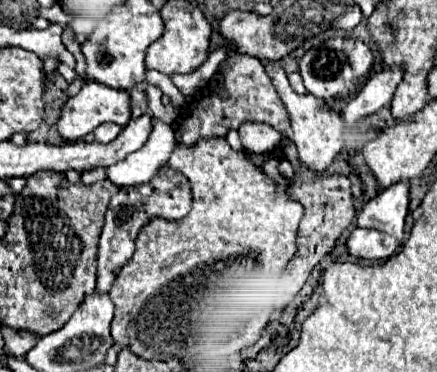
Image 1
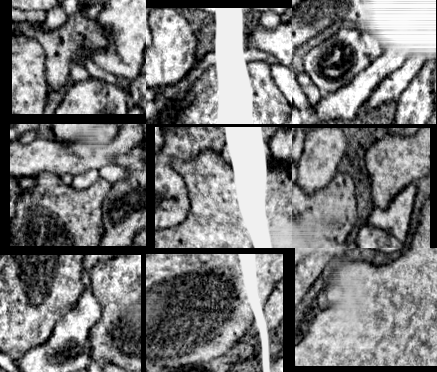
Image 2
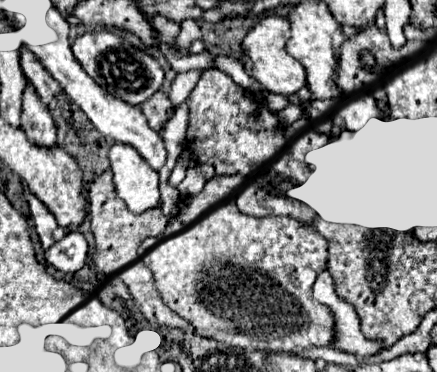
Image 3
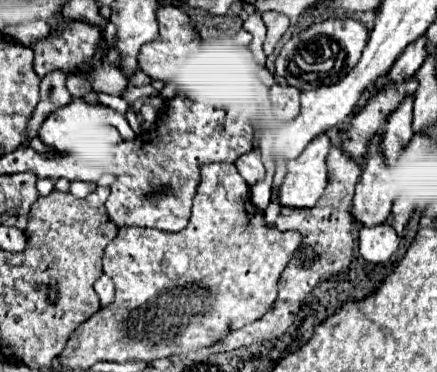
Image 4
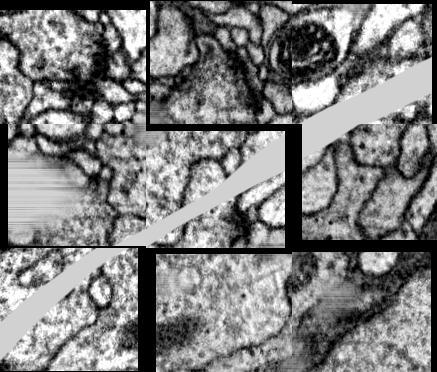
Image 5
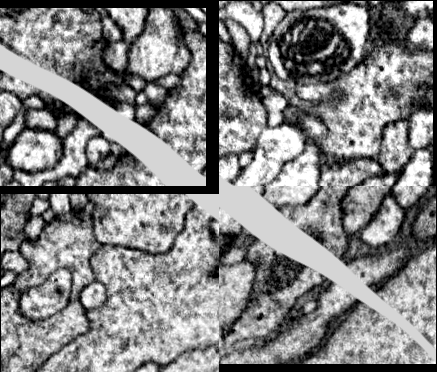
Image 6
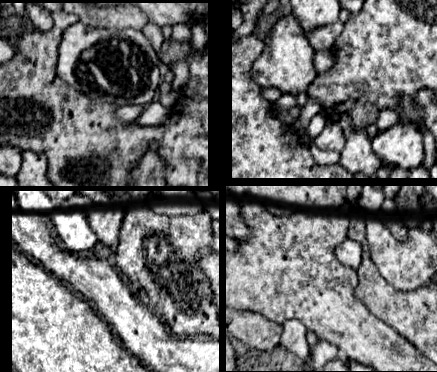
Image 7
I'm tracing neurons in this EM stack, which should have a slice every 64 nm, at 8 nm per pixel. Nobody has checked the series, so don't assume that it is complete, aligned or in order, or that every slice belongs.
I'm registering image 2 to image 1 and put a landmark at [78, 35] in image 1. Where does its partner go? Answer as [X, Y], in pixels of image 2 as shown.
[82, 25]

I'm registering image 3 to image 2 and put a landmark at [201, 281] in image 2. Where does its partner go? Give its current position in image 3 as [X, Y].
[212, 265]

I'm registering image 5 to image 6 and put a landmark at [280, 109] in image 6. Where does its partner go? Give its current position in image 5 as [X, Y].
[272, 106]

